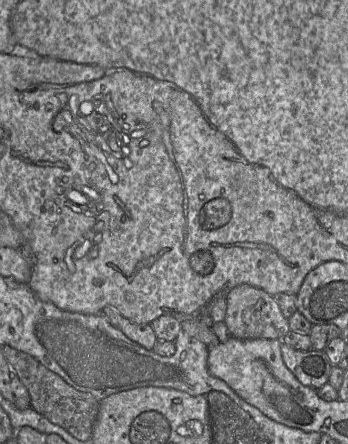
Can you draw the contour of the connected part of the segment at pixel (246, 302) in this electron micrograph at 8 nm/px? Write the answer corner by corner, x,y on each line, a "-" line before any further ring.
241,284
231,289
225,296
227,309
224,323
228,328
231,337
238,339
280,339
290,331
288,319
282,314
282,311
276,300
262,289

